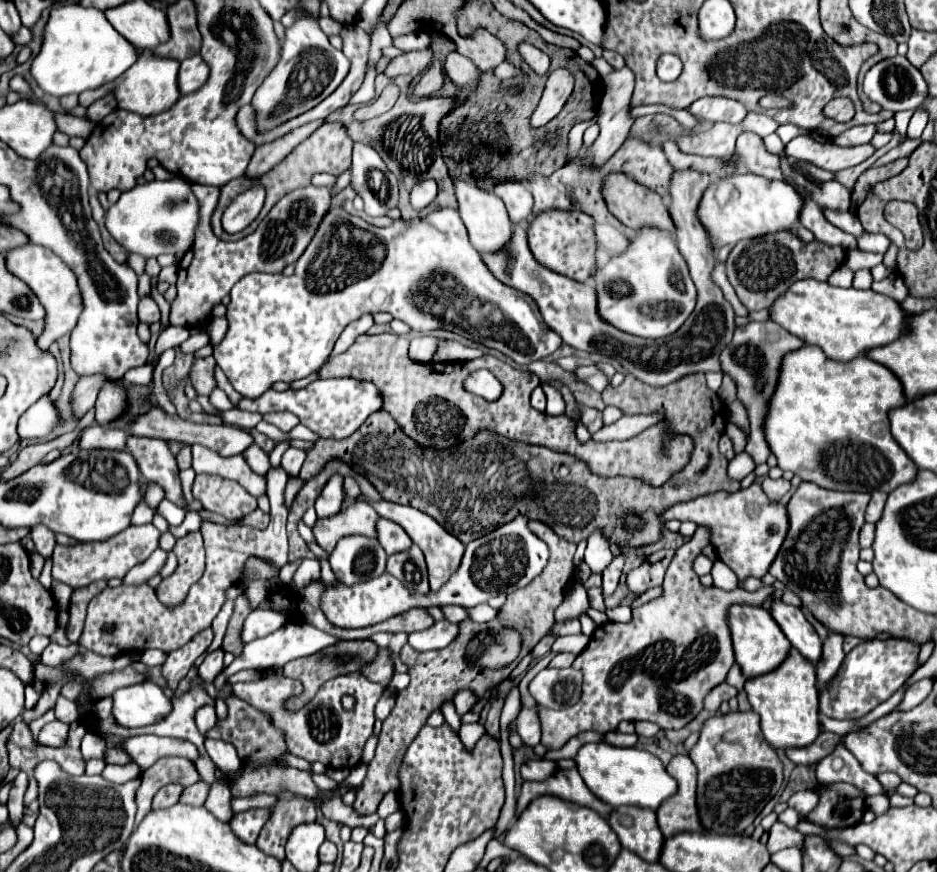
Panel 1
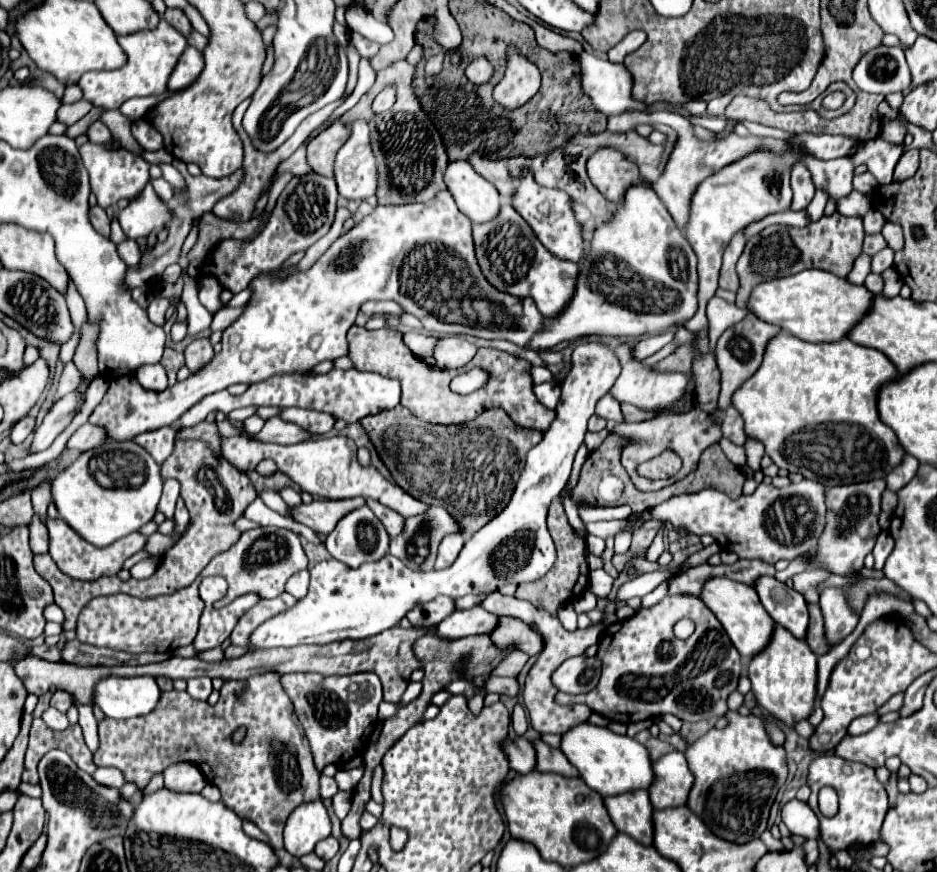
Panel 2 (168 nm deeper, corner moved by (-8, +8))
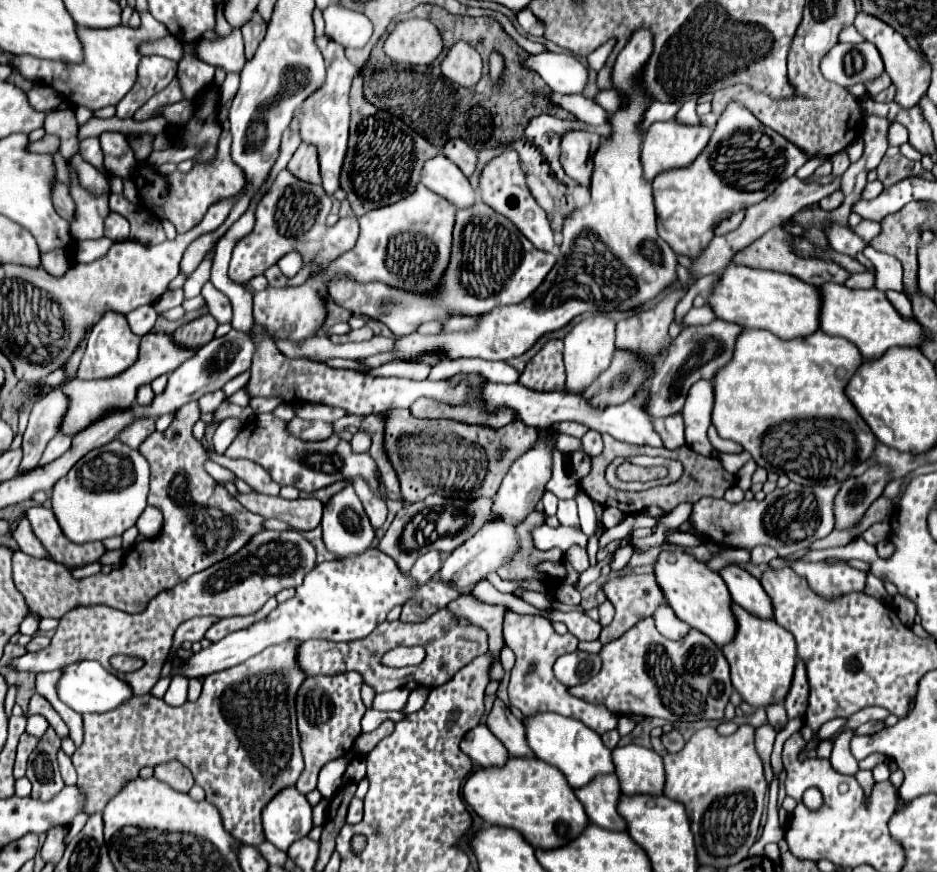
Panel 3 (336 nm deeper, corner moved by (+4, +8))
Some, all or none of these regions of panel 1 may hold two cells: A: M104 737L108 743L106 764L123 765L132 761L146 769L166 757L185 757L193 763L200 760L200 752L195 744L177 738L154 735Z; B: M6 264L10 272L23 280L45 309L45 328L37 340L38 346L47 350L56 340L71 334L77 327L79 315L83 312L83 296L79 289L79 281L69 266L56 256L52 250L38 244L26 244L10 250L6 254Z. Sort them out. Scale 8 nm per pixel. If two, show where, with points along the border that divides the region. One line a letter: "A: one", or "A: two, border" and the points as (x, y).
A: two, border (108, 747), (114, 745), (120, 747), (130, 760)
B: one

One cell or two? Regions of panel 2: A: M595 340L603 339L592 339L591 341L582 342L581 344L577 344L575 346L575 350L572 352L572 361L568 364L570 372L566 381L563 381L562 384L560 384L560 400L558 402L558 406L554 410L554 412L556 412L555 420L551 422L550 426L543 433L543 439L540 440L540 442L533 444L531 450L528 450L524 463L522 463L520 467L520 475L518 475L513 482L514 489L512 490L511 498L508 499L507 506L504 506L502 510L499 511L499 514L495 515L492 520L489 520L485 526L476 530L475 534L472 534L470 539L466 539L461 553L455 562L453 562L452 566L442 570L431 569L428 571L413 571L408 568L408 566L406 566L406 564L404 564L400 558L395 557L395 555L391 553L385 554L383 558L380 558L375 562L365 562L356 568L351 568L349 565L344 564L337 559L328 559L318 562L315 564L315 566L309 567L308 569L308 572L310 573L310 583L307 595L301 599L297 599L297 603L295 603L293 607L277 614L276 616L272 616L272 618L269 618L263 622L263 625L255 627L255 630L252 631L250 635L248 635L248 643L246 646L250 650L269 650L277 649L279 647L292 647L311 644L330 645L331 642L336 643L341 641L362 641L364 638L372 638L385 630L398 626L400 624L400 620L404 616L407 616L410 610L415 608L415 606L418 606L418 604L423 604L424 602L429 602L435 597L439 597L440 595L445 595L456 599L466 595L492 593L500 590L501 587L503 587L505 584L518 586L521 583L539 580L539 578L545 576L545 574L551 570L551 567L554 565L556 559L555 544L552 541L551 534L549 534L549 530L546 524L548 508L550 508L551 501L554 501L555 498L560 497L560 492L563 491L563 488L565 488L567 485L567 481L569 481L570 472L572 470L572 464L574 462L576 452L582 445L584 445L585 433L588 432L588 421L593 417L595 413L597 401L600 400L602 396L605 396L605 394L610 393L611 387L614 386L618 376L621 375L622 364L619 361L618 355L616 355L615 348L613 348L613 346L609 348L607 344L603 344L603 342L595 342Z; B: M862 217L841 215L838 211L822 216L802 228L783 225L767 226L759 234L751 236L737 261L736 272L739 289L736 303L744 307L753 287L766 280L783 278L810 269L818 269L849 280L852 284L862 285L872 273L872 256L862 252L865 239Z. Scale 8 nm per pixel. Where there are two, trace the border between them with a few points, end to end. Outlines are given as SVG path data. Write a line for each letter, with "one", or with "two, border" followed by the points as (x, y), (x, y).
A: one
B: two, border (861, 250), (854, 259), (846, 279)

